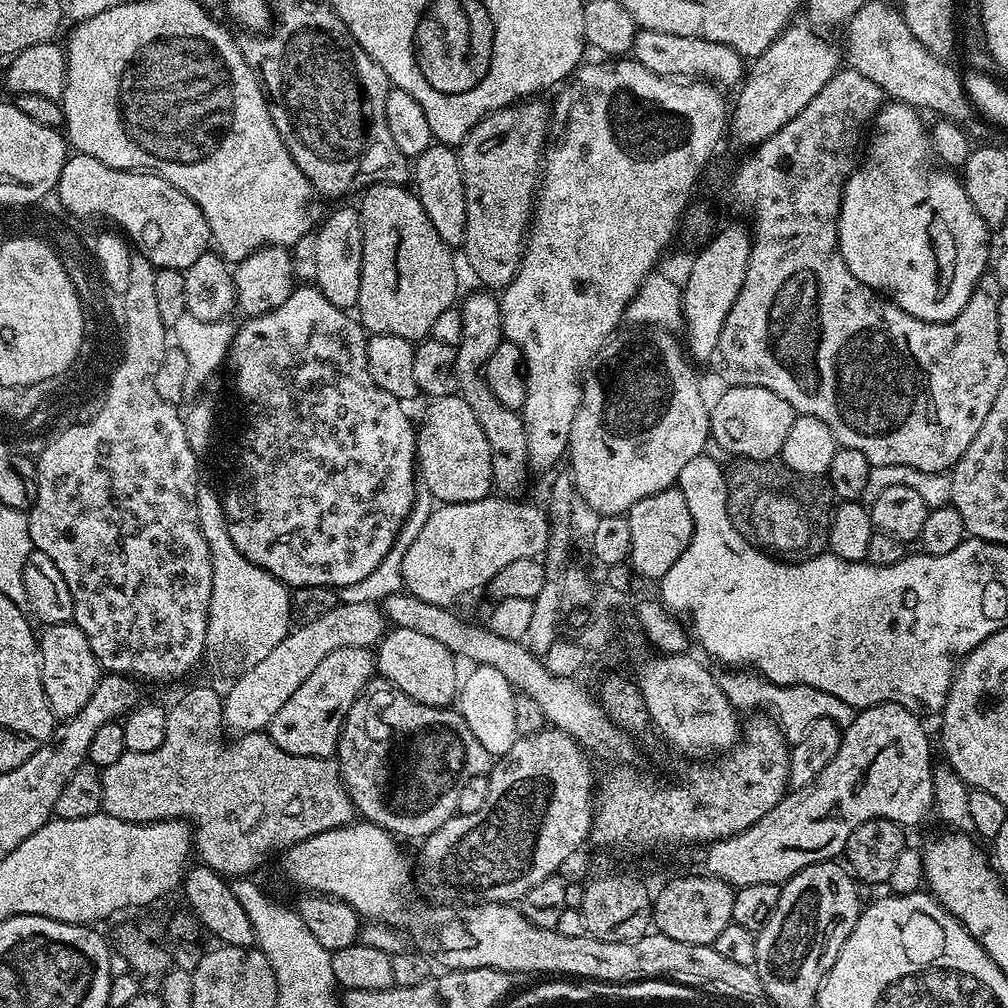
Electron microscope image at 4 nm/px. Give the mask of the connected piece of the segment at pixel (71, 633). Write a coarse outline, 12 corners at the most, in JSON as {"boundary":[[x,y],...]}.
{"boundary":[[74,622],[38,636],[52,715],[86,706],[102,669]]}

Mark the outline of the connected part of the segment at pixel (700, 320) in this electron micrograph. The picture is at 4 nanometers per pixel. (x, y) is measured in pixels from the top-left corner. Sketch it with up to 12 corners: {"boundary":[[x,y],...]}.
{"boundary":[[724,228],[682,280],[686,352],[707,365],[742,290],[752,237]]}

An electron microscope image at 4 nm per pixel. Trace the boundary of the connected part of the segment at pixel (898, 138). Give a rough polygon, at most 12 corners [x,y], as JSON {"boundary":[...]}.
{"boundary":[[885,103],[840,193],[858,282],[950,322],[989,271],[990,228]]}

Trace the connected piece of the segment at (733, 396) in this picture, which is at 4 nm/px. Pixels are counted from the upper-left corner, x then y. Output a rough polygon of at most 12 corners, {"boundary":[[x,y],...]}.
{"boundary":[[728,386],[710,404],[729,457],[772,460],[798,415],[774,390]]}

